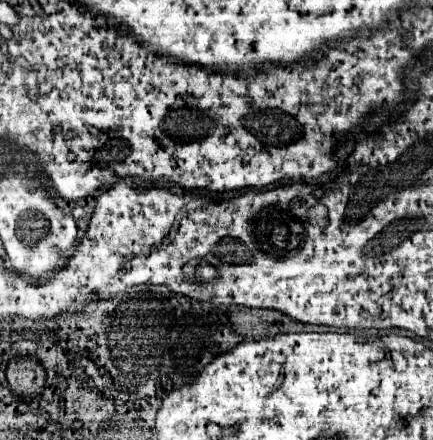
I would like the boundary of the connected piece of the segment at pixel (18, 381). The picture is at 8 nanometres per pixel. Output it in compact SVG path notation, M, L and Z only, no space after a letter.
M16 356L8 362L6 378L10 388L26 398L36 398L44 390L46 370L34 356Z

